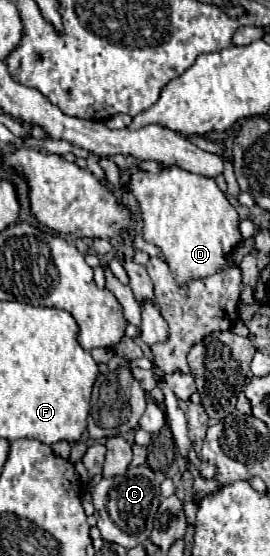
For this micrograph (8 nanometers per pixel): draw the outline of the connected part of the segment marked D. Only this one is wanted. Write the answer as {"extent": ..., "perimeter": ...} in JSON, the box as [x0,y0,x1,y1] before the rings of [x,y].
{"extent":[131,166,243,286],"perimeter":[[[169,166],[159,174],[139,170],[131,174],[131,192],[141,208],[143,238],[161,250],[179,286],[233,266],[227,256],[243,240],[239,216],[213,178],[181,170],[179,166]]]}

